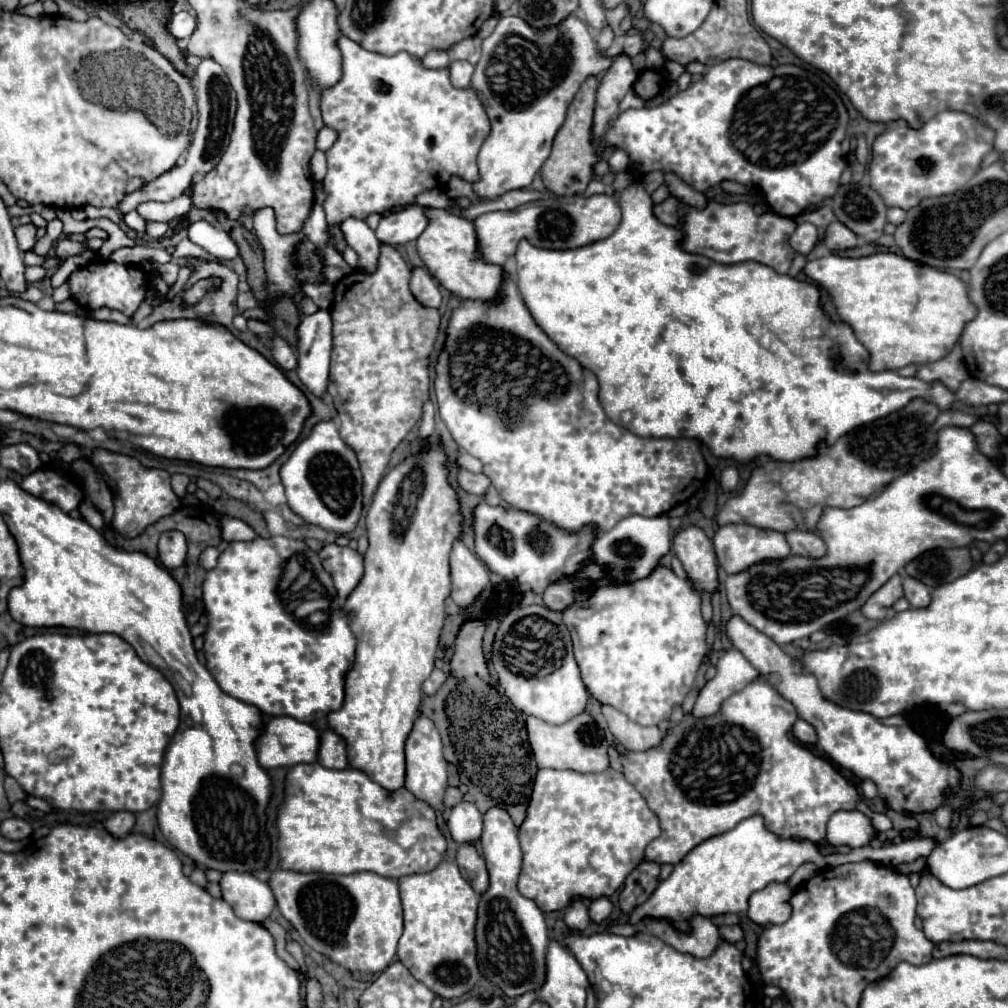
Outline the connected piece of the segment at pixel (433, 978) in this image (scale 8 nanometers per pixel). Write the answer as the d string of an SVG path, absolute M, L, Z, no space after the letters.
M442 860L434 870L424 872L424 874L408 874L408 876L400 876L398 878L398 886L400 886L400 898L402 898L402 908L404 908L404 934L398 942L398 958L404 966L408 966L408 970L412 970L412 976L420 982L424 982L430 990L434 990L440 998L456 998L462 996L466 992L470 992L474 988L474 984L480 980L480 972L476 970L476 942L474 942L474 924L476 924L476 910L478 910L478 894L472 890L472 886L462 878L458 866L450 860Z

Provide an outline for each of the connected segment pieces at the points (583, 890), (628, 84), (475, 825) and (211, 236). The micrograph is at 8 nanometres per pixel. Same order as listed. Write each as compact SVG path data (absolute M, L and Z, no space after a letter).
M544 768L536 774L528 814L518 830L518 836L524 852L518 890L526 898L532 898L540 910L552 912L566 908L572 898L594 900L600 896L612 896L622 886L626 876L642 862L644 846L660 836L660 824L656 822L656 814L648 810L642 794L638 794L624 774L614 768L606 768L596 774Z
M620 54L614 58L614 64L602 78L598 86L596 96L596 108L594 108L594 126L592 126L592 140L598 142L614 116L620 112L618 102L626 96L628 90L632 90L638 74L634 72L630 58L626 54Z
M460 802L450 810L448 828L458 844L474 842L482 834L482 814L470 802Z
M204 220L192 222L188 226L188 238L204 248L210 256L220 258L220 260L232 260L238 256L238 246L236 242L228 236L228 232L222 228L220 222L210 224Z

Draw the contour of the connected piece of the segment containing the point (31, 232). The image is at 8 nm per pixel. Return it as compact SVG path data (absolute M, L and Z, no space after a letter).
M32 222L24 224L24 226L18 226L16 228L16 238L18 238L20 250L24 250L24 252L32 250L34 242L36 242L36 226Z

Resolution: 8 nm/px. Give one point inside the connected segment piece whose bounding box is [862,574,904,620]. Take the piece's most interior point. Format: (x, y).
(875, 609)

